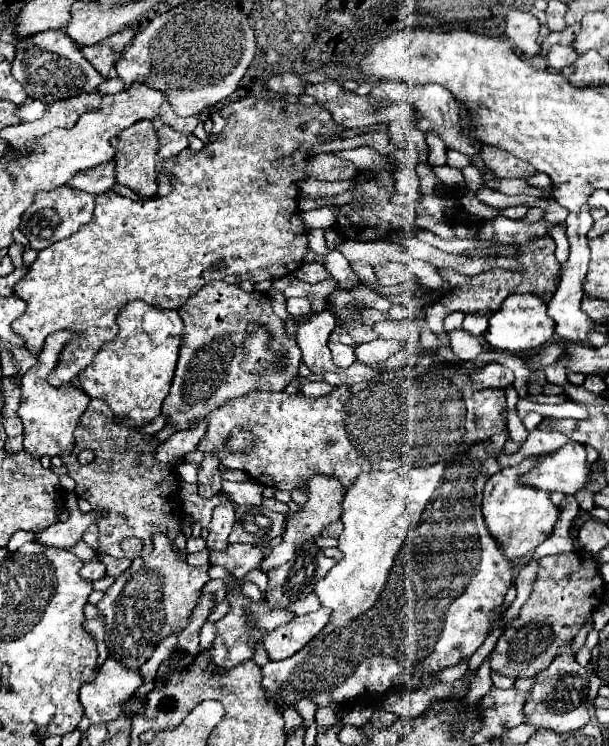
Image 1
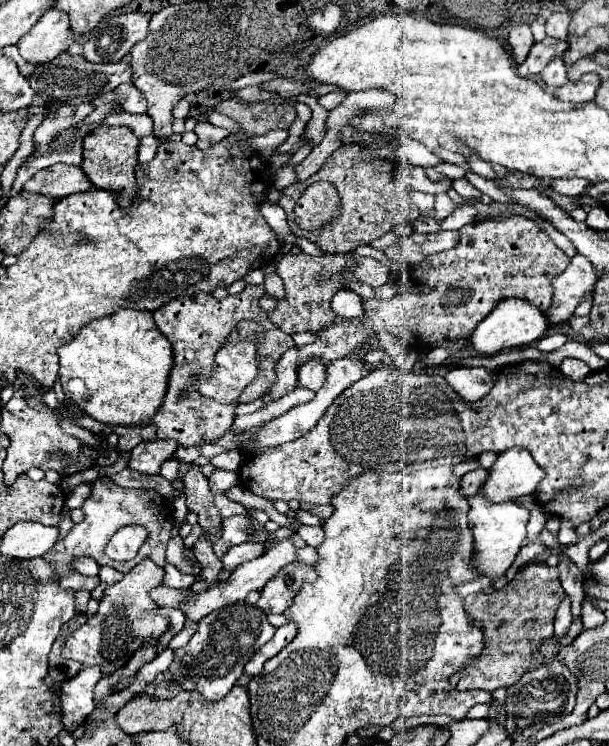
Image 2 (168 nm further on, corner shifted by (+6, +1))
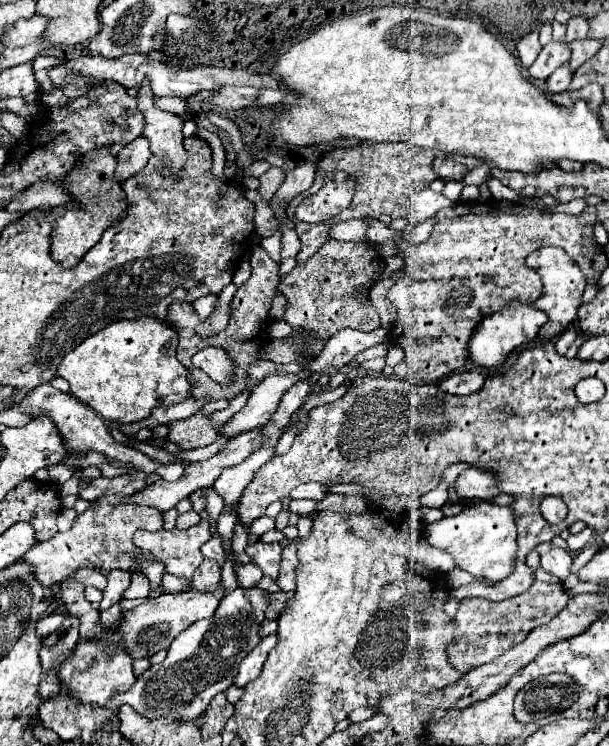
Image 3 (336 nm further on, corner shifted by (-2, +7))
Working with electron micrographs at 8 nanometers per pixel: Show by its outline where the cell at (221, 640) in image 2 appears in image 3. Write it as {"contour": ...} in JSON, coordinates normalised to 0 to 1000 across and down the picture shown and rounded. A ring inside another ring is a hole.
{"contour":[[[399,788],[383,791],[376,799],[369,799],[369,804],[363,804],[360,815],[353,818],[353,823],[343,831],[323,831],[323,836],[314,836],[304,847],[297,847],[278,866],[274,879],[264,890],[255,890],[248,895],[241,895],[225,914],[215,920],[215,925],[202,928],[202,930],[189,930],[182,933],[182,938],[172,944],[172,949],[195,949],[202,944],[218,946],[218,952],[245,965],[251,962],[281,962],[281,965],[317,965],[323,962],[337,946],[343,944],[343,938],[356,930],[373,925],[383,917],[383,906],[389,903],[389,893],[396,890],[396,885],[402,882],[402,874],[409,874],[409,869],[415,869],[415,863],[425,863],[425,836],[415,836],[409,831],[409,807],[399,799]]]}

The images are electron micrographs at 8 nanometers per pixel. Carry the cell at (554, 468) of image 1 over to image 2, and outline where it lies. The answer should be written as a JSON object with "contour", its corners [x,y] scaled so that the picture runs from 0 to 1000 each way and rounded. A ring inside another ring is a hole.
{"contour":[[[836,601],[829,606],[819,609],[816,619],[803,627],[803,641],[793,651],[796,665],[810,673],[829,673],[829,670],[842,670],[862,662],[878,662],[878,654],[885,651],[885,646],[895,641],[895,627],[888,627],[875,611],[862,603],[862,601]]]}

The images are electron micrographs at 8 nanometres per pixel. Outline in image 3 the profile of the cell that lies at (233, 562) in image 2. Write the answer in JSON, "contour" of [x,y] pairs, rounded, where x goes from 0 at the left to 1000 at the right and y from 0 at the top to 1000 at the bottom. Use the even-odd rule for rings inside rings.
{"contour":[[[419,727],[402,735],[406,745],[429,761],[429,767],[448,777],[458,775],[458,756],[461,756],[461,729],[458,727]]]}

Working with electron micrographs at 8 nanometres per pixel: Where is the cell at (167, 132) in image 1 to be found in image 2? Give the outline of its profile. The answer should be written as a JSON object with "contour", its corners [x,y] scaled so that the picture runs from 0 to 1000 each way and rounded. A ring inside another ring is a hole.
{"contour":[[[238,182],[232,185],[232,196],[228,196],[228,217],[248,217],[258,206],[261,198],[261,185],[255,182]]]}

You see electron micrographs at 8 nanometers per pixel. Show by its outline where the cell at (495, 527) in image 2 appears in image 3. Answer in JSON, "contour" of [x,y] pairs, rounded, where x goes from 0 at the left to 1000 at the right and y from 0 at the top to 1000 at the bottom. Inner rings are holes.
{"contour":[[[793,670],[764,673],[760,686],[754,692],[727,694],[714,702],[704,702],[701,708],[701,727],[708,727],[708,732],[737,740],[750,761],[803,780],[819,780],[829,772],[836,772],[836,767],[842,767],[846,743],[849,743],[846,718],[849,718],[849,710],[846,710],[839,681],[813,678]],[[704,716],[708,716],[708,724],[704,724]]]}

